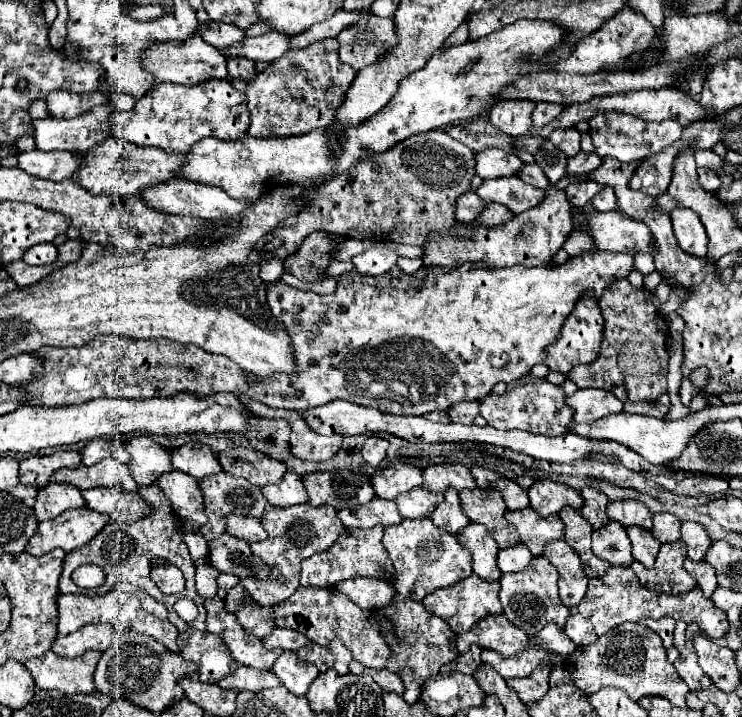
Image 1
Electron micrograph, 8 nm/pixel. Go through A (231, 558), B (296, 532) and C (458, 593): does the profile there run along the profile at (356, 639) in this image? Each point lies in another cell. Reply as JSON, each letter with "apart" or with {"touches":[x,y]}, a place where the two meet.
{"A":"apart","B":{"touches":[286,598]},"C":"apart"}

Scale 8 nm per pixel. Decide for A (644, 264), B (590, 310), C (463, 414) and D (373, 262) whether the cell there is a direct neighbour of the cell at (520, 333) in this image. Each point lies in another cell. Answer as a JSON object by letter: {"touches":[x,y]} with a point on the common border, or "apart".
{"A":{"touches":[633,261]},"B":{"touches":[566,318]},"C":{"touches":[463,401]},"D":{"touches":[374,275]}}

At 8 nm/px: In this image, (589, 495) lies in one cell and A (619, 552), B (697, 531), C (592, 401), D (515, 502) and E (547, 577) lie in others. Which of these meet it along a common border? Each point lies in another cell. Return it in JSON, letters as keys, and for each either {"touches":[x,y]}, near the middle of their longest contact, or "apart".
{"A":{"touches":[601,526]},"B":"apart","C":"apart","D":"apart","E":"apart"}

